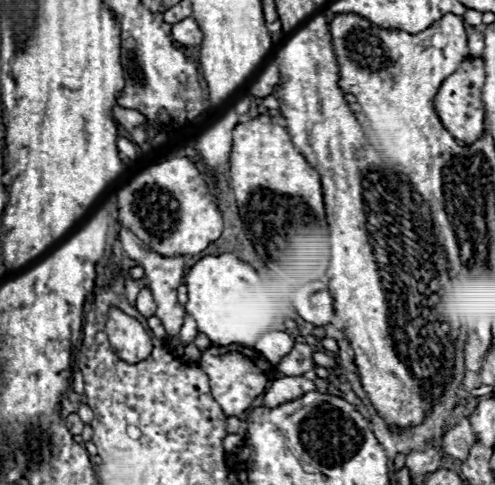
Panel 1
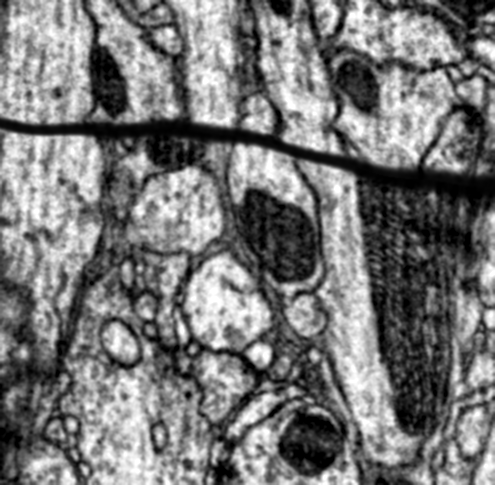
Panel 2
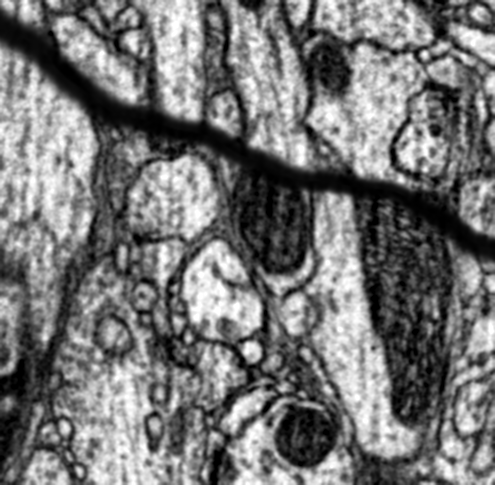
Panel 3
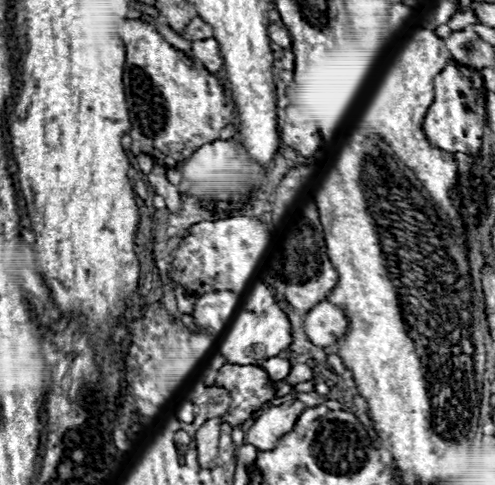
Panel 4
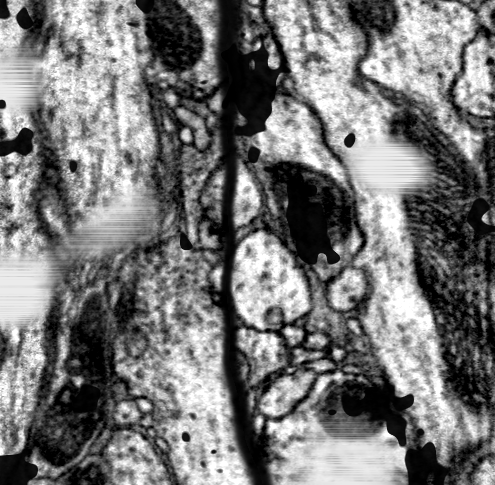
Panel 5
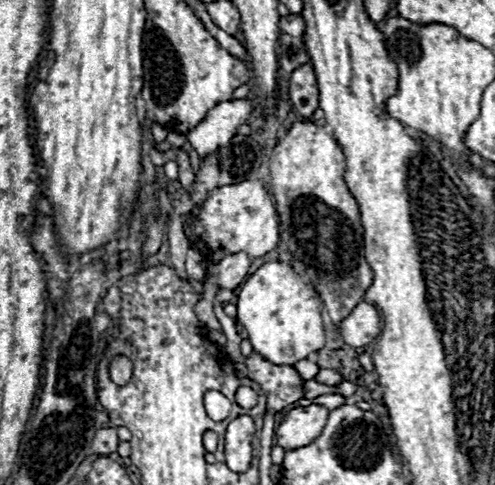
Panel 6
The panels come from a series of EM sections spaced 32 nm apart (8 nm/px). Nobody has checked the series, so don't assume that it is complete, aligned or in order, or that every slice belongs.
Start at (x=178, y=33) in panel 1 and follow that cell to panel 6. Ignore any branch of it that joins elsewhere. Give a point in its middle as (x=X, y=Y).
(x=225, y=15)

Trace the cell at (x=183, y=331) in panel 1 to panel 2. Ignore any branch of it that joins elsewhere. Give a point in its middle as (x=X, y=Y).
(x=183, y=334)

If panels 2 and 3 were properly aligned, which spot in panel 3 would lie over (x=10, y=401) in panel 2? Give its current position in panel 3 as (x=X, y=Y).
(x=3, y=406)

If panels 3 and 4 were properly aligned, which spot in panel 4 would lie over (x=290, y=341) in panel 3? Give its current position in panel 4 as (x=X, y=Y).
(x=318, y=352)

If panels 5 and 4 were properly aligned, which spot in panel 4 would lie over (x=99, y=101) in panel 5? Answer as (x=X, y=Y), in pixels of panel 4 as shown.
(x=78, y=168)

